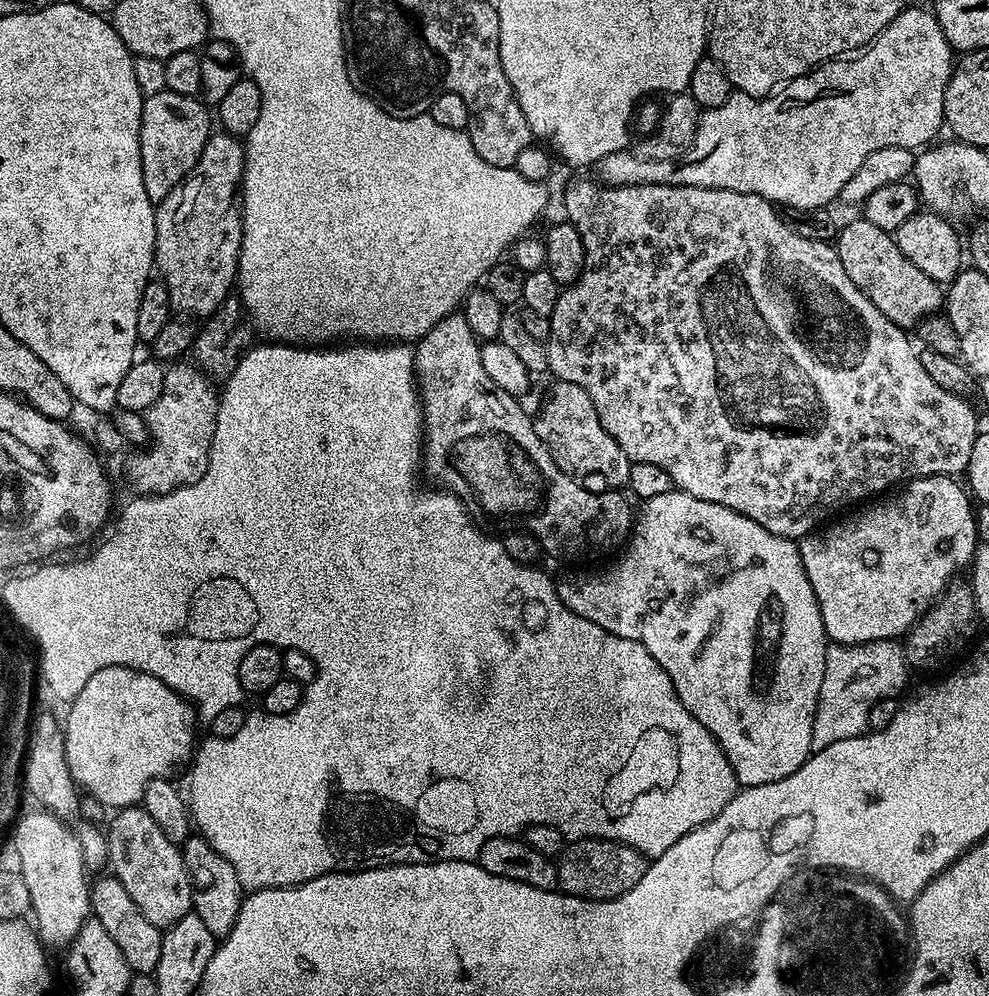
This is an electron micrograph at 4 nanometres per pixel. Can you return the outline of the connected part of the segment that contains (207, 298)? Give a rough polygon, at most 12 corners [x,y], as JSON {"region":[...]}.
{"region":[[209,135],[155,205],[172,308],[207,318],[238,276],[245,145]]}

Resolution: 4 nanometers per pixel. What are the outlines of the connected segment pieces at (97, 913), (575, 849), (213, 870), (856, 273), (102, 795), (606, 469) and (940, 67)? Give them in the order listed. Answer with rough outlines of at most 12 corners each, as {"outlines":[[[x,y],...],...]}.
{"outlines":[[[117,876],[90,884],[90,912],[133,973],[155,973],[162,929]],[[576,838],[556,860],[559,891],[613,900],[649,861],[628,844]],[[199,834],[181,845],[192,909],[212,936],[236,924],[244,894]],[[869,220],[834,247],[850,282],[898,327],[941,311],[941,285]],[[98,670],[63,721],[75,783],[112,810],[193,755],[194,708]],[[555,381],[533,419],[556,463],[622,488],[632,462],[586,390]],[[909,6],[871,45],[701,111],[678,160],[606,154],[608,188],[823,208],[945,123],[954,49]]]}

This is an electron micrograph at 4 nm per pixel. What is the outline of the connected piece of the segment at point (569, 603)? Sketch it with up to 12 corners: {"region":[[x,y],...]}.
{"region":[[673,490],[556,584],[638,642],[737,785],[813,751],[799,547]]}

